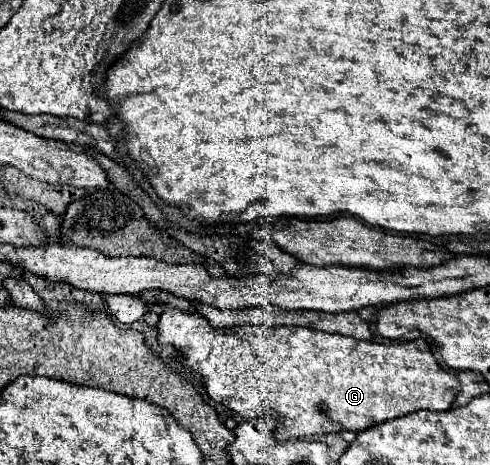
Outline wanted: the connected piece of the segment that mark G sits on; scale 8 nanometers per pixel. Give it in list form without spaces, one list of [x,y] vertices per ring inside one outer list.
[[[166,309],[160,315],[158,321],[158,345],[162,347],[174,347],[180,357],[182,357],[182,365],[188,367],[194,373],[194,367],[214,367],[214,371],[206,371],[206,381],[208,383],[230,383],[230,397],[226,401],[230,401],[230,405],[226,403],[226,407],[230,407],[232,411],[240,413],[244,417],[244,421],[252,421],[258,417],[266,417],[272,415],[278,423],[278,437],[275,437],[276,427],[270,428],[274,438],[278,441],[286,441],[286,439],[300,439],[300,437],[310,437],[310,435],[318,435],[318,433],[342,433],[342,431],[362,431],[368,429],[372,425],[384,423],[388,419],[396,419],[396,417],[404,417],[410,415],[412,411],[420,411],[420,409],[430,409],[430,411],[448,411],[450,405],[454,403],[454,397],[458,393],[458,379],[454,373],[444,371],[432,351],[430,345],[426,343],[426,339],[414,339],[408,343],[398,344],[380,344],[374,341],[358,340],[352,337],[344,337],[344,335],[332,335],[332,333],[324,333],[324,331],[312,331],[308,327],[290,326],[290,325],[274,325],[274,327],[266,327],[266,325],[236,325],[232,329],[214,329],[208,325],[208,321],[198,315],[198,313],[190,313],[190,311],[178,311],[178,309]]]

